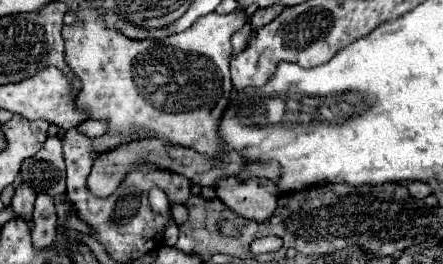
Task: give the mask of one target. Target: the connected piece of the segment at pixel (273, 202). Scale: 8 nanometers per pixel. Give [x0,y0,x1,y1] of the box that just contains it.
[217,176,277,222]

